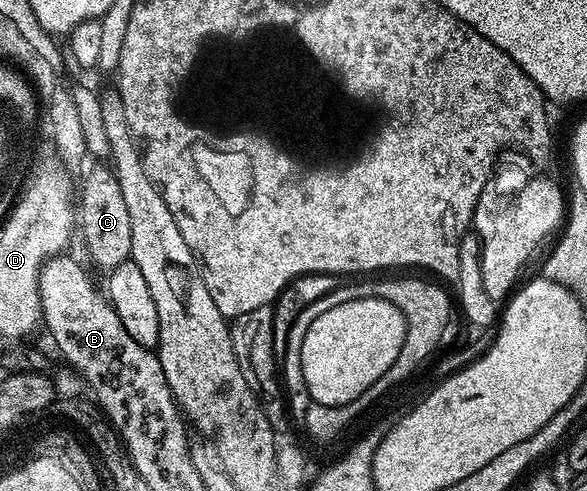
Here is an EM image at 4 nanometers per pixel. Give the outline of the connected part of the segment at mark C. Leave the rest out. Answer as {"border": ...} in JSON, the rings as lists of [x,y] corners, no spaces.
{"border":[[[104,163],[96,167],[85,175],[84,186],[78,189],[78,233],[84,236],[84,249],[89,259],[98,268],[111,271],[132,256],[130,214],[111,168]]]}

